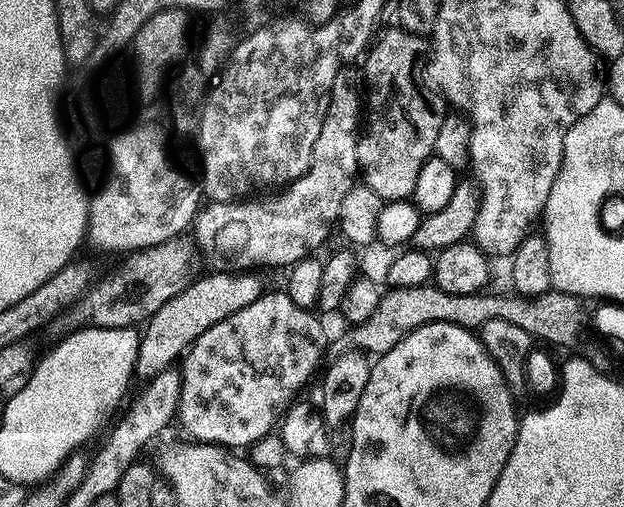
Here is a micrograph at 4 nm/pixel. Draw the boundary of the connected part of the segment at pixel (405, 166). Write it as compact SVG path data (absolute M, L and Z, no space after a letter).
M399 26L382 32L371 41L363 57L366 123L358 142L358 166L362 183L387 202L411 197L414 182L418 182L418 170L434 155L434 141L446 115L446 104L418 78L426 56L425 37L415 36Z

